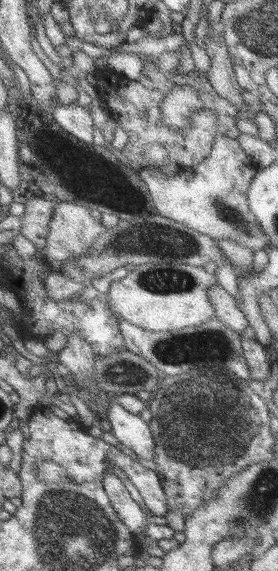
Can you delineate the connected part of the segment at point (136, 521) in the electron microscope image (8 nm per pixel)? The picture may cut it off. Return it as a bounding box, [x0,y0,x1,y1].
[102,471,146,535]

